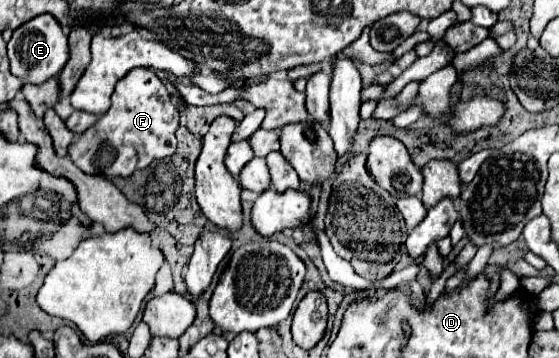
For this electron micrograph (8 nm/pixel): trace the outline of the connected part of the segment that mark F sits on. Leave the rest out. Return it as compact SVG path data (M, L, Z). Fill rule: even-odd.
M135 68L125 78L121 78L121 82L117 82L111 108L99 116L99 120L89 126L89 130L71 142L69 158L85 174L125 178L135 170L147 168L153 160L171 156L177 148L177 126L179 112L171 102L165 84L155 76L151 68Z

